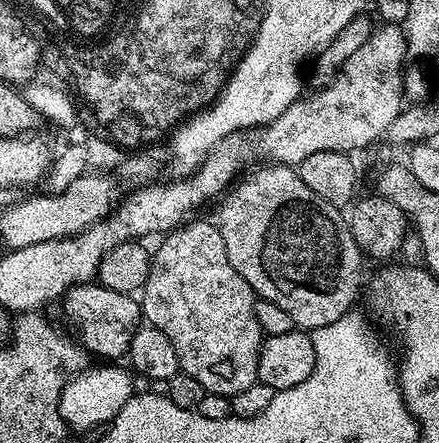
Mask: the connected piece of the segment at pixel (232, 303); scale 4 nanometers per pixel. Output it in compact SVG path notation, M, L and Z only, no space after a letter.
M186 221L168 231L160 239L162 242L158 244L157 250L155 246L152 251L149 279L139 298L141 313L148 325L159 328L159 332L171 340L184 374L195 376L195 380L199 380L199 384L203 384L203 388L210 394L232 396L258 382L257 369L263 335L259 320L255 320L257 298L247 280L235 272L235 264L227 260L227 244L223 244L223 236L216 225L212 221L193 221Z

